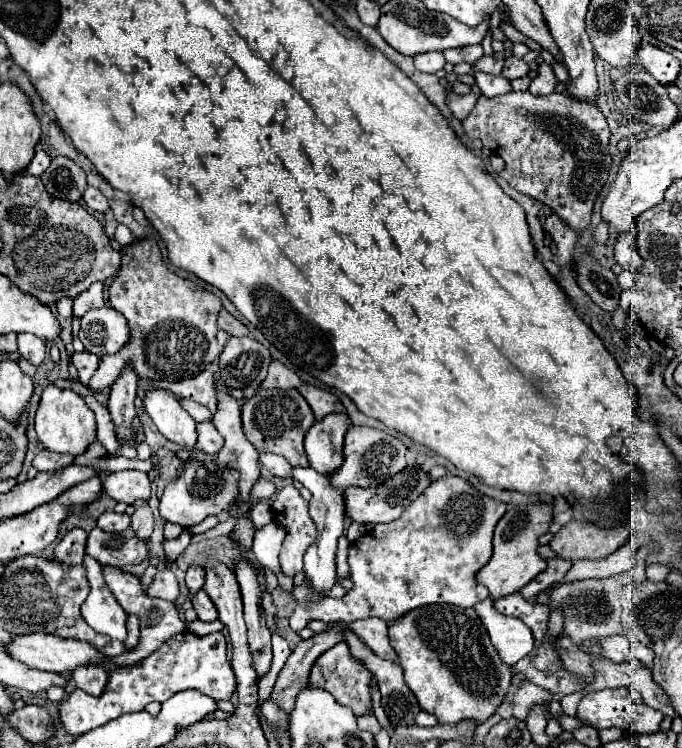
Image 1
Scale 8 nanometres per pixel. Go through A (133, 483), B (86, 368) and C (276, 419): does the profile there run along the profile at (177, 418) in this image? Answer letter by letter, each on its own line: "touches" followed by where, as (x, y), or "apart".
A: apart
B: apart
C: apart

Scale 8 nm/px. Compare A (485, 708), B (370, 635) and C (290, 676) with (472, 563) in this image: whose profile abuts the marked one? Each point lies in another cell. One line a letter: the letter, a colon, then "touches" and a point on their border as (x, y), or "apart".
A: touches (432, 604)
B: touches (367, 617)
C: touches (336, 621)

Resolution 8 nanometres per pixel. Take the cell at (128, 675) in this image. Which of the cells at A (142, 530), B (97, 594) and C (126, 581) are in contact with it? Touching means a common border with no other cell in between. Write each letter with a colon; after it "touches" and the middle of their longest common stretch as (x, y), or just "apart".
A: apart
B: apart
C: touches (152, 651)

